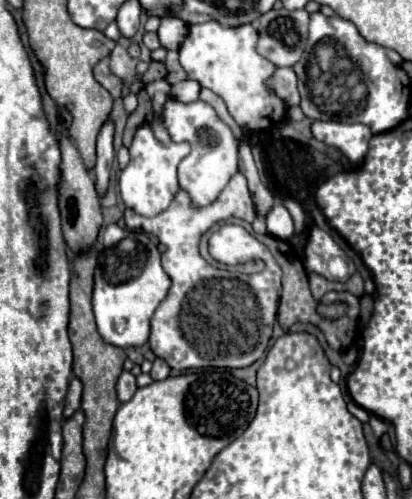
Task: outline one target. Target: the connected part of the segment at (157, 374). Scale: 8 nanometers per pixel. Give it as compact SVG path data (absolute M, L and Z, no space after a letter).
M156 358L152 364L152 370L150 370L152 380L164 380L164 378L168 378L168 374L170 374L170 366L164 360Z

